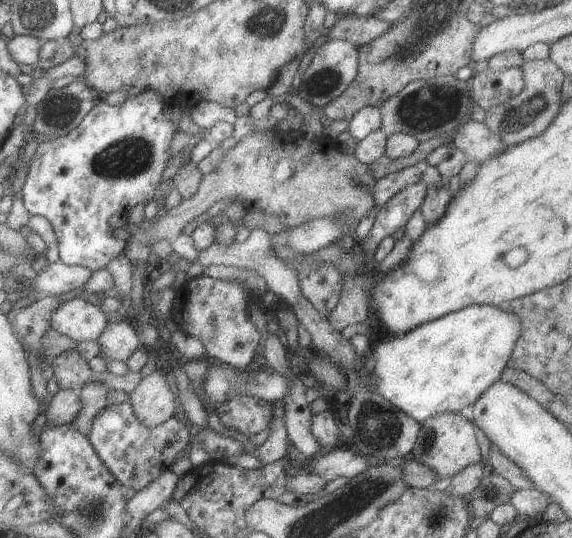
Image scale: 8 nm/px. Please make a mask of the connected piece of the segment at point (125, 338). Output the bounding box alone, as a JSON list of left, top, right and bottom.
[98,322,142,362]

